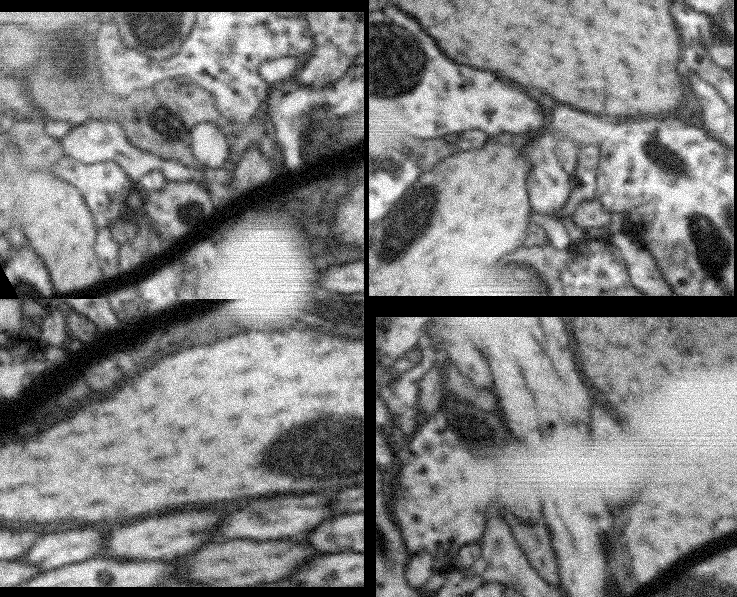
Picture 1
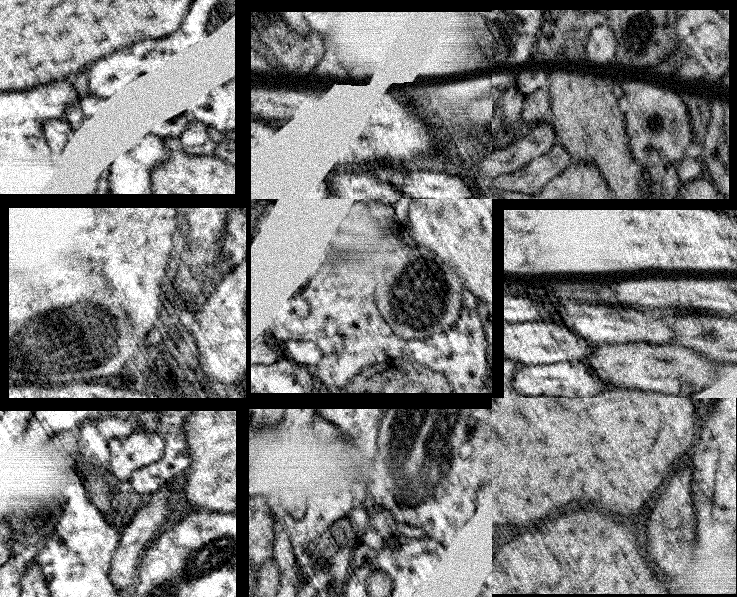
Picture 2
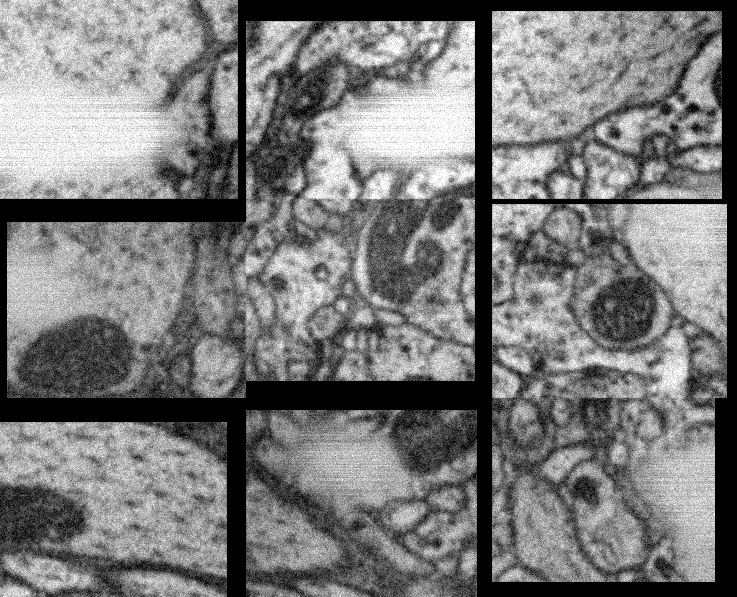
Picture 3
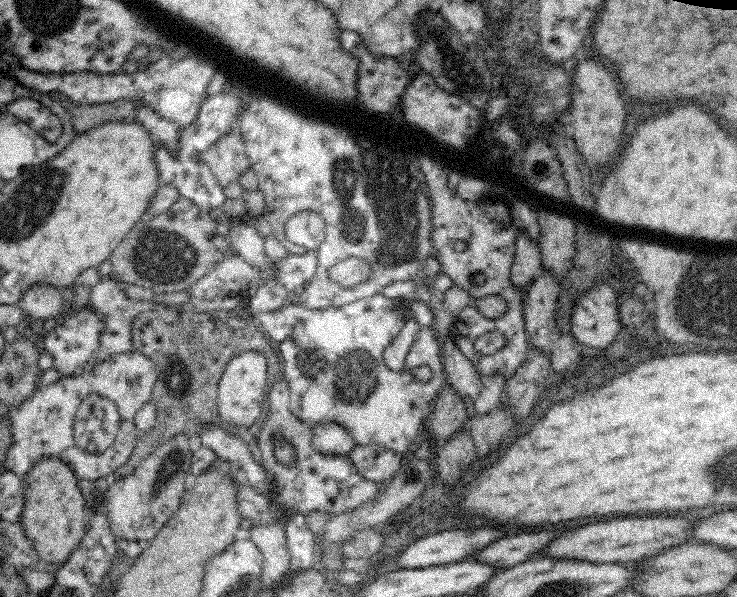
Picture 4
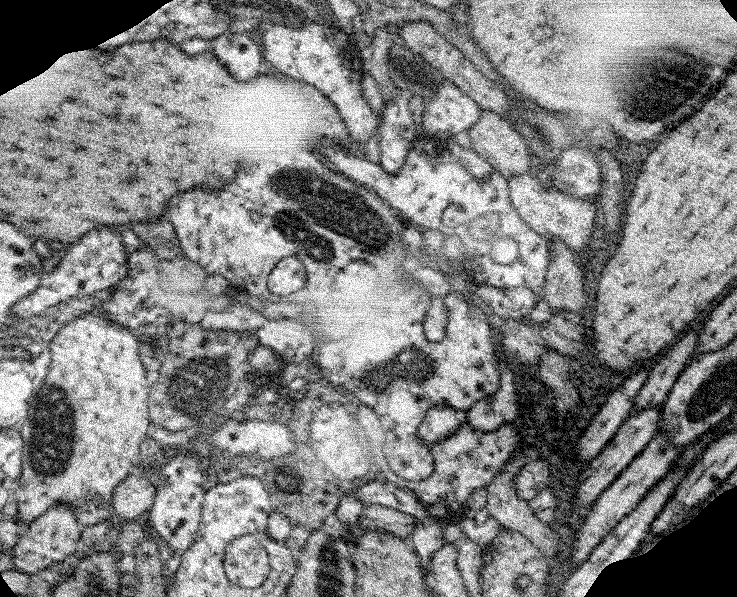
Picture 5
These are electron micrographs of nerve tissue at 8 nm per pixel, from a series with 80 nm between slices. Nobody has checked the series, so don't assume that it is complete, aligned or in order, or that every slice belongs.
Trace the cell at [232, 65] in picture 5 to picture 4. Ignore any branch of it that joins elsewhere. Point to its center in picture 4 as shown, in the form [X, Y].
[381, 83]

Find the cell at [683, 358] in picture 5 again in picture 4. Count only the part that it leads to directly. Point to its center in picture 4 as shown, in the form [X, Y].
[503, 553]

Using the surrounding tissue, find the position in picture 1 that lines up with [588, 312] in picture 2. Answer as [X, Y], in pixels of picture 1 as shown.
[333, 499]

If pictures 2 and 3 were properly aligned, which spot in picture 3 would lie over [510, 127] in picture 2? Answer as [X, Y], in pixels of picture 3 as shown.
[470, 556]

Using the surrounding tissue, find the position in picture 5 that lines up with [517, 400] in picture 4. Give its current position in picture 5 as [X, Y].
[559, 281]

